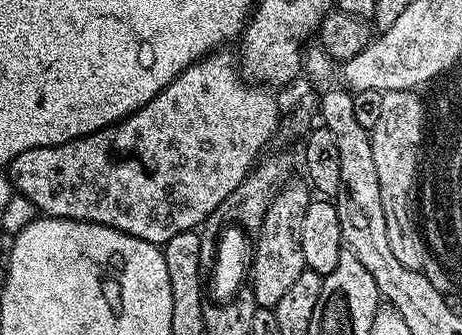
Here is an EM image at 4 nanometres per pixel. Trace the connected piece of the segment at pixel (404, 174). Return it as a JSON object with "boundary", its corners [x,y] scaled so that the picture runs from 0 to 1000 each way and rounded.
{"boundary":[[[898,269],[890,272],[835,272],[827,290],[827,328],[818,334],[818,373],[810,373],[803,391],[805,442],[810,445],[810,496],[818,516],[818,564],[827,564],[827,627],[835,633],[835,707],[844,716],[844,746],[853,755],[853,770],[870,791],[879,791],[879,803],[896,803],[898,809],[918,809],[922,791],[918,782],[929,782],[931,752],[926,728],[918,722],[918,707],[911,681],[905,675],[903,657],[896,651],[896,573],[905,558],[905,496],[900,499],[900,472],[913,463],[913,418],[922,403],[922,370],[916,361],[918,310],[911,287]]]}

